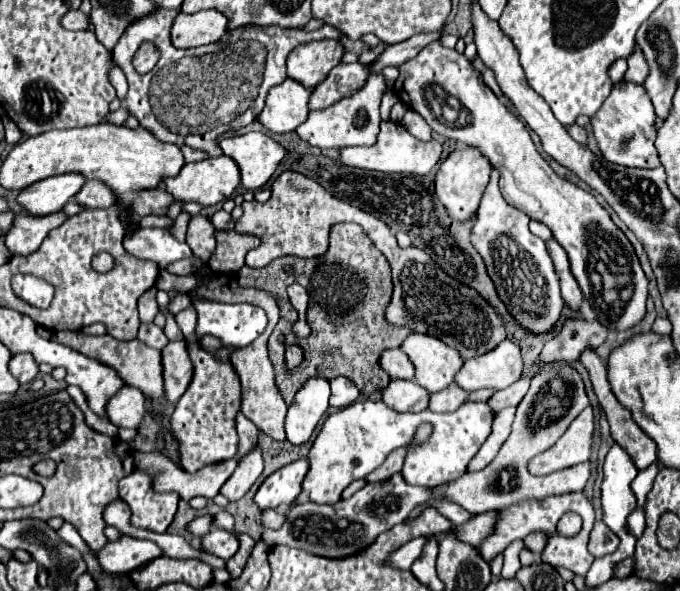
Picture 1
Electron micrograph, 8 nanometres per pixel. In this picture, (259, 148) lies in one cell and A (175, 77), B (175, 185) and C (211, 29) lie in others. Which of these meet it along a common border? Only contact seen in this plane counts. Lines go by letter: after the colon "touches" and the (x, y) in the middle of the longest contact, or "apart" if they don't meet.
A: touches (221, 148)
B: touches (236, 165)
C: apart

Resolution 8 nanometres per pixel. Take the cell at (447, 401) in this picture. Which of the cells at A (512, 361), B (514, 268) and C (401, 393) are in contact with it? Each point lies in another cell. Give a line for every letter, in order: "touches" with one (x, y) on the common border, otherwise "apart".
A: touches (461, 387)
B: apart
C: touches (429, 400)

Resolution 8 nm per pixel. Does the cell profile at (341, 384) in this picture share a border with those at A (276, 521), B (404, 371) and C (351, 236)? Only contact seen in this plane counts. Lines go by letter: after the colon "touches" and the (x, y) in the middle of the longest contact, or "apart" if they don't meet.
A: apart
B: apart
C: touches (350, 381)

